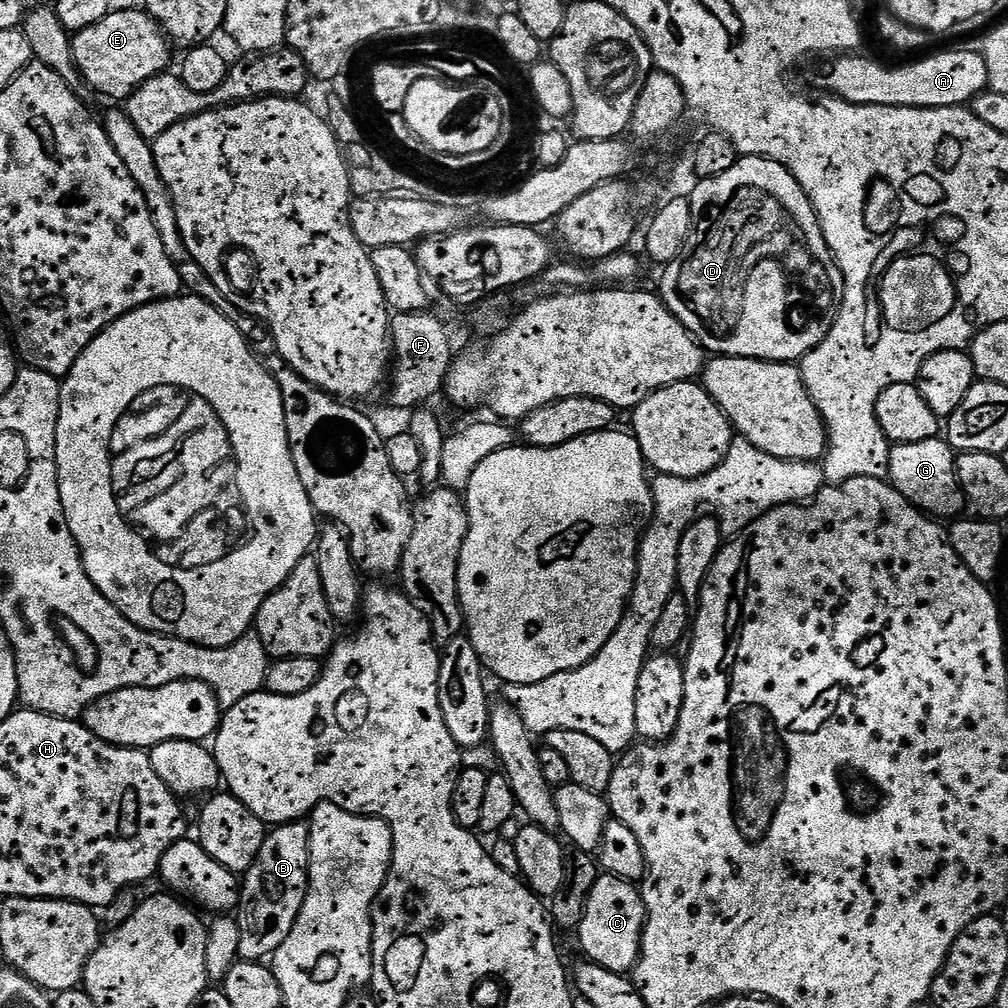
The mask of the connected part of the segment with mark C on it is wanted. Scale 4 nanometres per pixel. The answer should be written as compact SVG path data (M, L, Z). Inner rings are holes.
M601 874L590 890L586 914L578 929L580 948L593 964L611 972L631 973L640 957L640 939L644 933L644 898L641 889L631 880Z

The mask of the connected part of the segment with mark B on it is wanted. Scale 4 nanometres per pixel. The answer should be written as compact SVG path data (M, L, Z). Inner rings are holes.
M304 820L275 825L265 835L258 858L243 873L240 884L238 957L253 962L267 961L286 942L308 893L310 862L309 825Z

